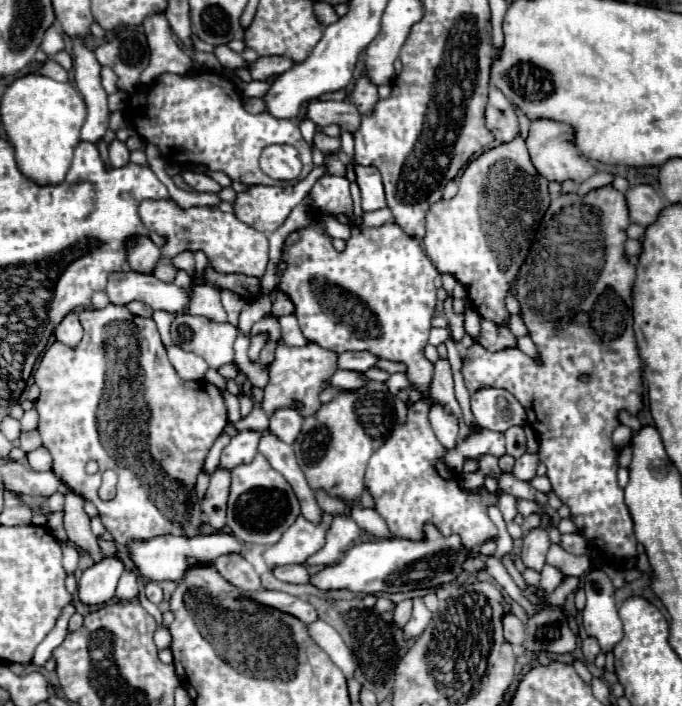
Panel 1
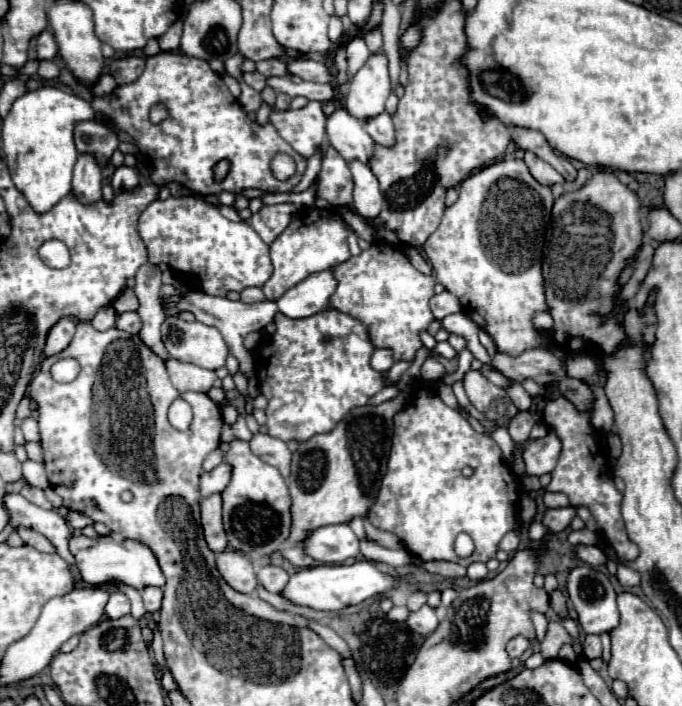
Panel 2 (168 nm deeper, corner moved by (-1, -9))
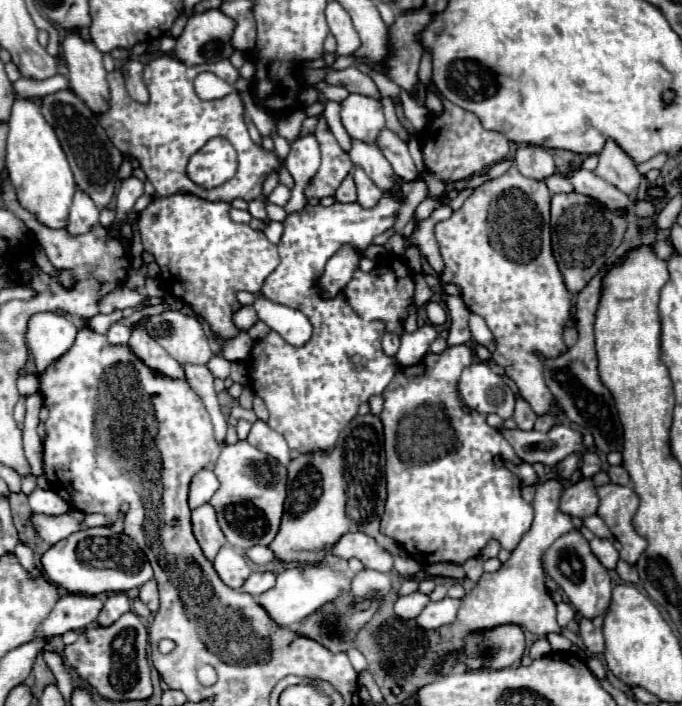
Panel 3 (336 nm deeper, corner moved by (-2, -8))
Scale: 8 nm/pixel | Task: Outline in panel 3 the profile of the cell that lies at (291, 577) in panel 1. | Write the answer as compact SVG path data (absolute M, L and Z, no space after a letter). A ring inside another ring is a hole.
M266 571L266 573L252 573L238 591L250 593L250 595L260 595L260 593L268 591L274 585L274 581L276 581L276 575L270 573L270 571Z

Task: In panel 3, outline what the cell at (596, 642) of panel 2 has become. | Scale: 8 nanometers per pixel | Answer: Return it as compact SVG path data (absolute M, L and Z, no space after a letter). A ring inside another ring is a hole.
M576 613L576 623L580 627L580 637L582 637L584 645L586 645L586 651L590 655L602 653L604 651L604 635L602 635L602 631L598 627L594 627L592 621L582 617L580 613Z

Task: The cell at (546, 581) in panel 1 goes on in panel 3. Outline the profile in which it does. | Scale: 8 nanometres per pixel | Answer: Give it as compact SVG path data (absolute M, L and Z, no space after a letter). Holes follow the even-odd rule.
M548 479L540 485L536 485L536 495L532 501L534 507L534 521L528 533L522 537L522 541L512 551L512 557L502 563L502 567L496 573L484 573L476 587L462 599L462 607L458 613L458 621L468 629L492 629L496 625L514 623L520 625L532 633L538 633L536 621L540 621L540 635L548 633L560 633L560 627L556 623L556 611L554 601L550 593L546 595L544 585L544 571L540 569L540 557L556 537L568 533L572 529L572 517L560 511L560 497L562 497L564 485L558 479Z

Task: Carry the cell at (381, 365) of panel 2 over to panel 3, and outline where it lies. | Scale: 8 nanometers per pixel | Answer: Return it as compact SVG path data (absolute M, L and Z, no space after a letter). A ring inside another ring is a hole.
M384 333L384 339L382 339L382 349L386 355L396 355L400 347L400 337L396 333Z

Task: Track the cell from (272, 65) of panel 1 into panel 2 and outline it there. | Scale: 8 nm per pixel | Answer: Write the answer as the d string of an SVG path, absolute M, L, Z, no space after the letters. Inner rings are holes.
M315 60L289 62L287 70L291 76L297 76L297 78L307 80L307 82L323 82L323 84L327 82L327 70L323 70L323 64L315 62Z

